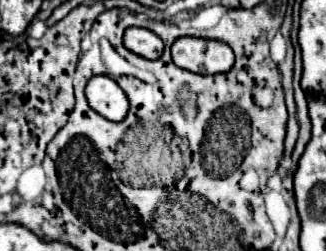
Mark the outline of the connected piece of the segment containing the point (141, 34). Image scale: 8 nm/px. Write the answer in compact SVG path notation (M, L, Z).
M129 27L125 31L123 43L129 51L145 59L159 59L163 53L163 41L153 31L141 27Z

